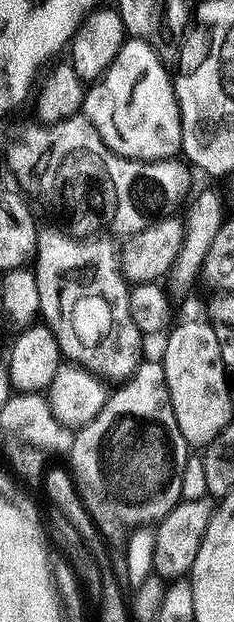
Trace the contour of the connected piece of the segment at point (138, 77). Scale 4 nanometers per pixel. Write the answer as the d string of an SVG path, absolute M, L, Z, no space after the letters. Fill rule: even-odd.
M128 37L106 73L85 90L84 118L98 129L104 144L124 159L168 161L171 155L181 154L180 106L173 76L164 67L165 60L153 47Z

